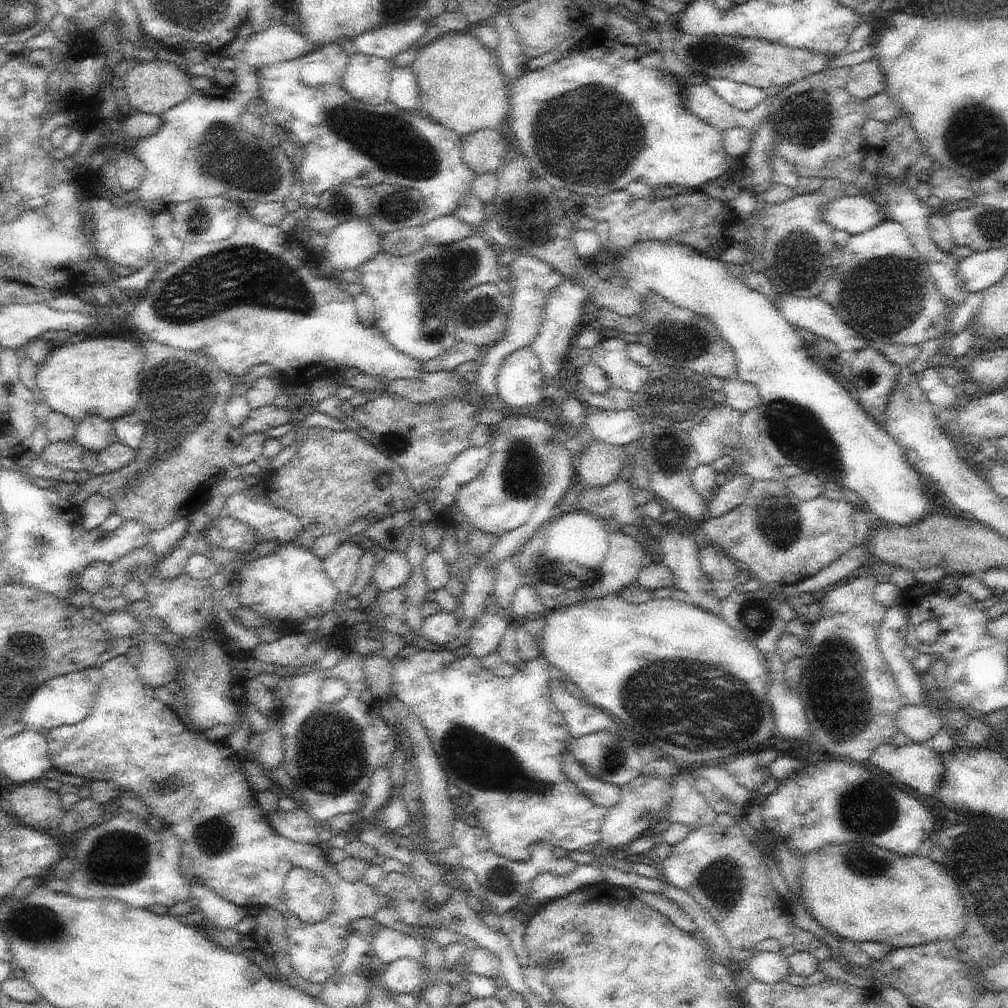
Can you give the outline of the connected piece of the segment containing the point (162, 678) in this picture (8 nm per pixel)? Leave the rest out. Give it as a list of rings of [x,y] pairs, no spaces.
[[[147,635],[140,646],[139,672],[146,684],[154,689],[175,680],[178,662],[170,652],[171,647],[160,641],[156,635]]]

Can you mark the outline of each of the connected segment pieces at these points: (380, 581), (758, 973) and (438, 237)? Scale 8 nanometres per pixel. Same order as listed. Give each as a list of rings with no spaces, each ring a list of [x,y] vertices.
[[[398,551],[389,552],[381,561],[372,577],[372,585],[381,594],[403,587],[411,575],[408,554]]]
[[[758,951],[744,965],[744,973],[763,983],[777,983],[791,974],[788,957],[782,952]]]
[[[444,215],[431,220],[425,226],[427,240],[433,245],[449,245],[480,233],[456,215]]]

